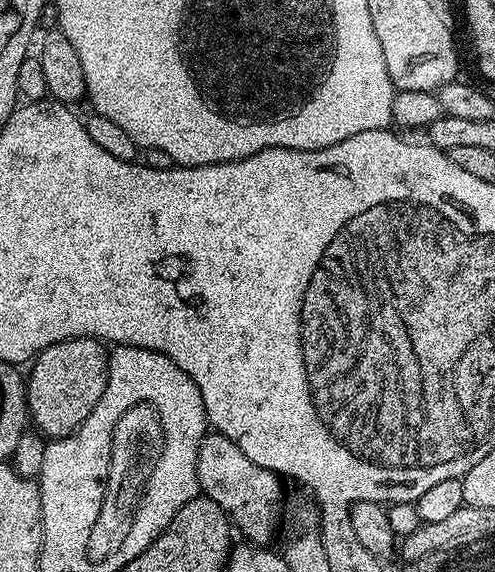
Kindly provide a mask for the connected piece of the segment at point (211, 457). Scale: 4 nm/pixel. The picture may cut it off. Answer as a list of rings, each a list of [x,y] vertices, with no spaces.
[[[211,431],[204,437],[197,451],[197,479],[200,490],[209,499],[213,499],[213,503],[217,503],[224,509],[228,518],[237,526],[238,532],[240,529],[247,536],[244,538],[248,542],[262,546],[266,546],[270,542],[267,540],[275,533],[275,524],[279,521],[279,515],[281,521],[279,500],[283,497],[284,482],[279,474],[269,471],[265,467],[257,467],[257,463],[253,463],[253,459],[249,459],[249,455],[245,455],[245,451],[241,451],[241,447],[237,447],[237,443],[233,443],[233,439]]]

